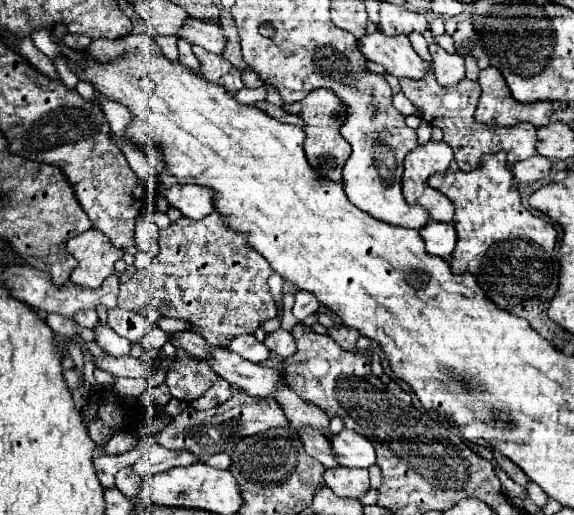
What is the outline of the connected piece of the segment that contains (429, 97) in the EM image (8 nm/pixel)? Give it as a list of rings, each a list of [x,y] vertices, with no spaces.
[[[413,32],[409,34],[410,42],[414,46],[414,50],[418,52],[418,56],[428,60],[428,68],[430,72],[426,72],[426,76],[422,80],[410,80],[410,78],[402,78],[400,86],[402,92],[406,94],[406,98],[412,100],[412,104],[422,110],[424,120],[428,120],[432,126],[438,126],[444,132],[444,142],[450,144],[450,148],[454,150],[454,160],[458,162],[460,170],[474,170],[480,160],[492,152],[500,152],[504,150],[508,154],[508,164],[516,164],[520,160],[526,160],[534,154],[536,150],[536,126],[532,126],[530,122],[522,122],[516,126],[486,126],[486,124],[478,124],[474,120],[474,110],[478,104],[478,94],[480,94],[480,84],[474,80],[460,80],[454,86],[440,86],[436,82],[436,76],[432,74],[432,56],[428,52],[428,42],[424,40],[422,34]]]

